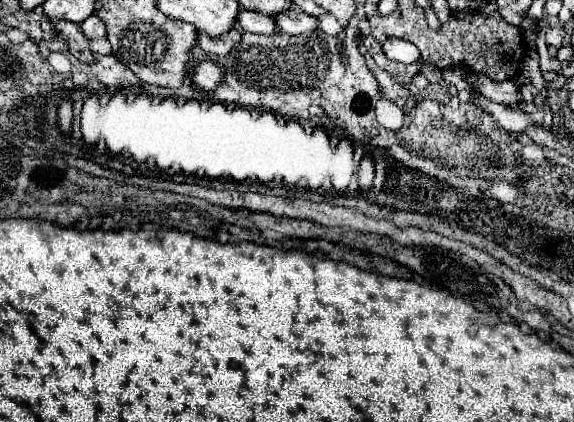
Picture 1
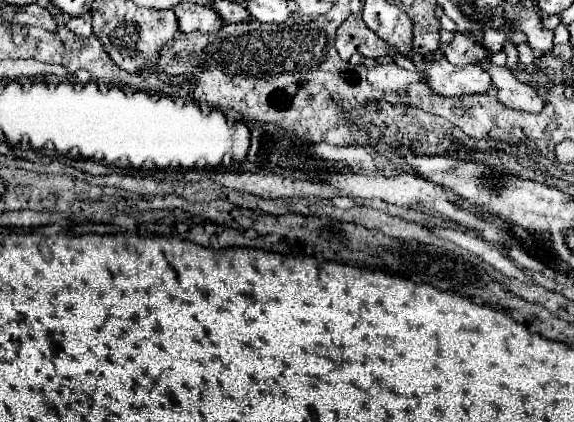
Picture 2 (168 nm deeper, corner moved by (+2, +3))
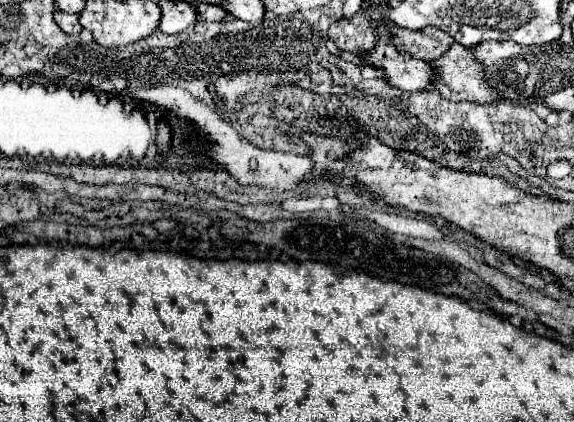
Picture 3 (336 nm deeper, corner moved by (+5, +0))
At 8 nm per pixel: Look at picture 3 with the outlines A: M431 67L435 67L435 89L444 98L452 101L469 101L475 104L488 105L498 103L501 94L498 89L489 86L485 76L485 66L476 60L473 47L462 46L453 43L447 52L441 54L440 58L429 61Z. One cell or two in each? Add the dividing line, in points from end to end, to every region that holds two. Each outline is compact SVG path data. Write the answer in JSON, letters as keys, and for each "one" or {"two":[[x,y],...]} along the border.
{"A":"one"}

